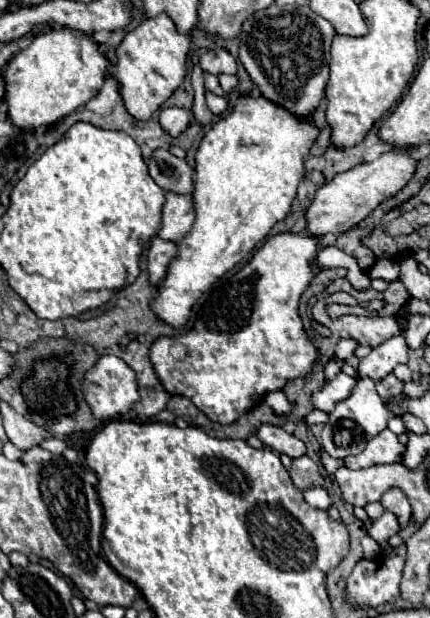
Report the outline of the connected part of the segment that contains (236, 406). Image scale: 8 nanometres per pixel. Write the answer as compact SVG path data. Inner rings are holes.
M279 232L253 254L251 262L245 268L233 274L233 278L219 282L217 296L207 298L197 314L199 320L195 320L193 328L187 334L181 334L177 338L159 338L151 346L151 362L163 388L171 394L187 396L213 422L231 424L241 414L257 406L269 392L281 390L287 380L305 376L317 360L318 352L303 330L297 306L301 294L319 270L315 258L321 248L323 238L319 236ZM173 346L185 346L185 356L175 358L171 354Z

